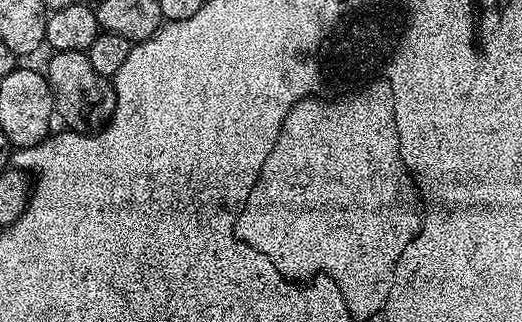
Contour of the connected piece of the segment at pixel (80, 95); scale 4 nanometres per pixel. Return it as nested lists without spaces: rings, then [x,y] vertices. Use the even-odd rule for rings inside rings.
[[[86,51],[56,52],[52,57],[53,59],[49,62],[49,70],[47,69],[47,77],[50,86],[53,87],[53,104],[56,117],[60,121],[62,118],[65,121],[64,125],[68,129],[82,132],[92,132],[107,125],[115,112],[115,92],[113,91],[112,81],[103,76],[99,76],[99,72],[95,72],[95,68],[91,68],[91,60]]]

